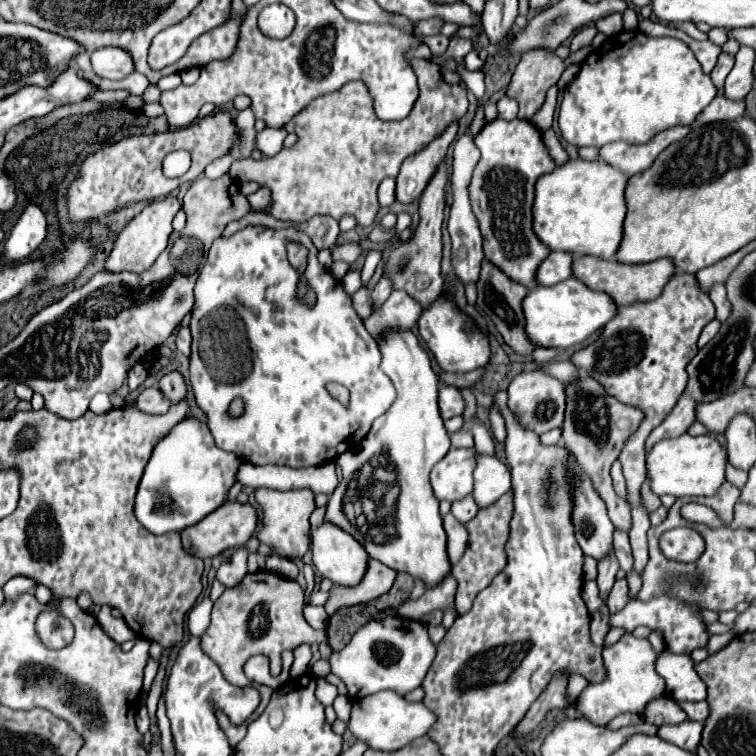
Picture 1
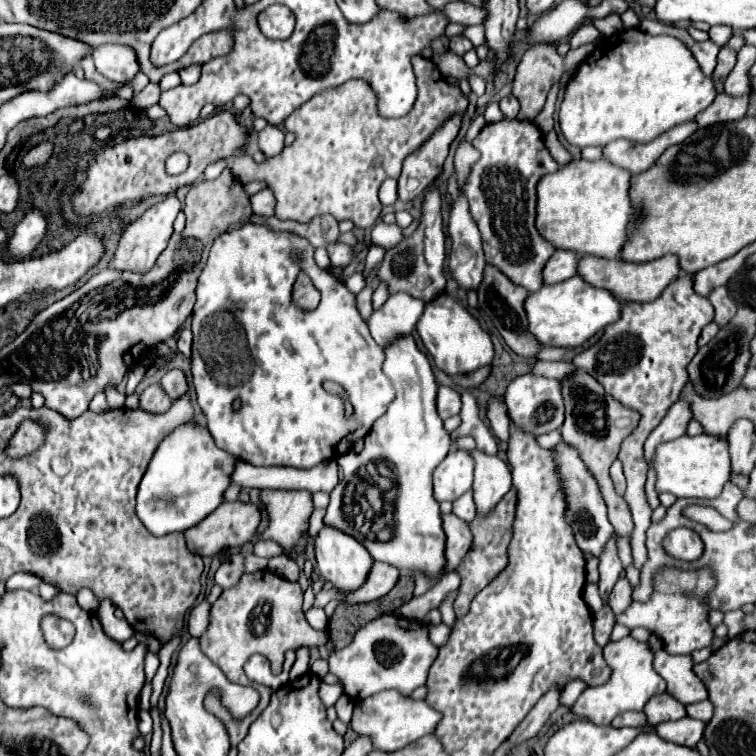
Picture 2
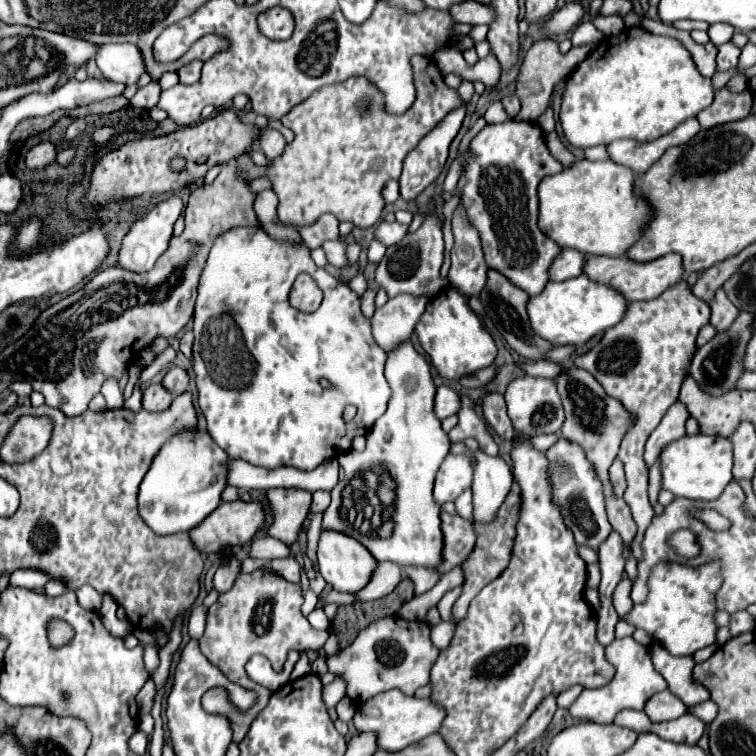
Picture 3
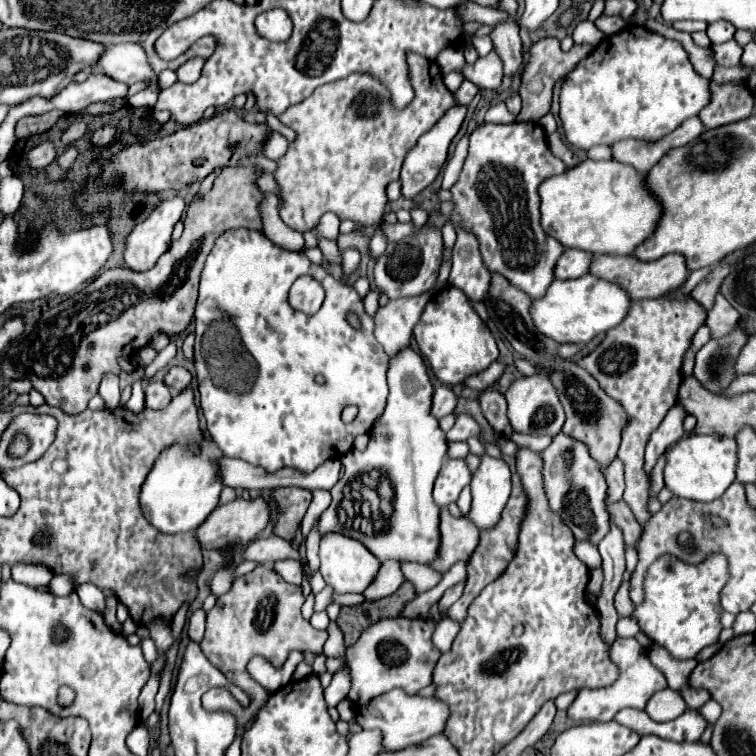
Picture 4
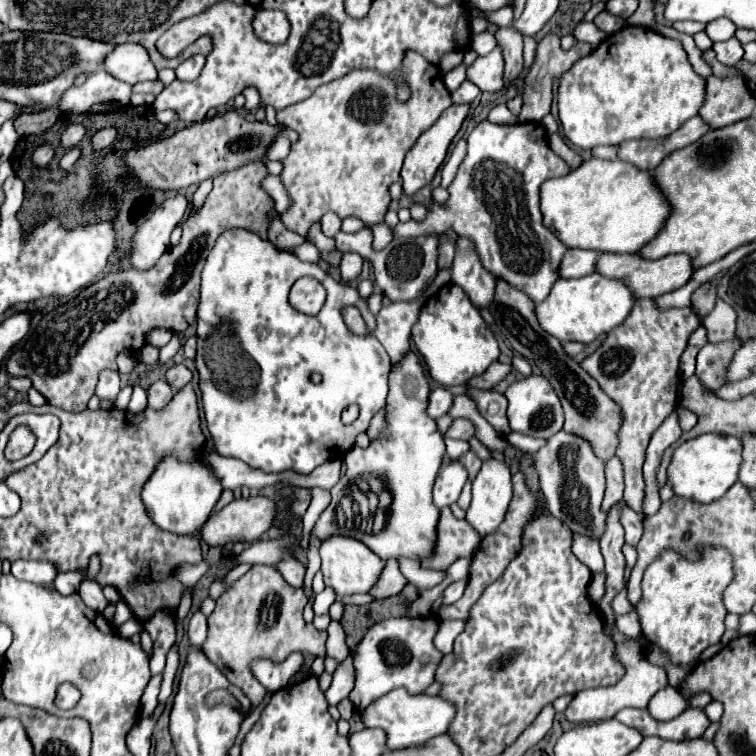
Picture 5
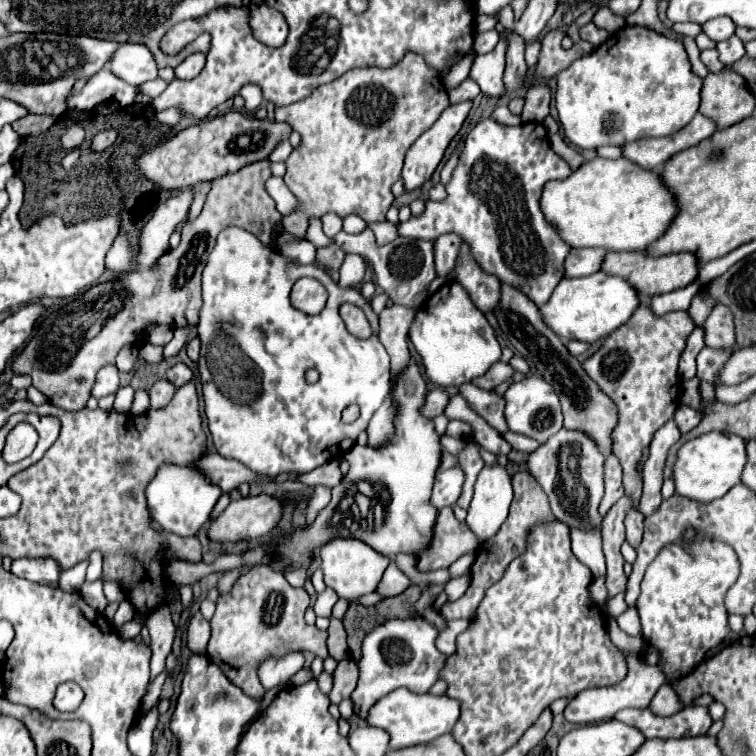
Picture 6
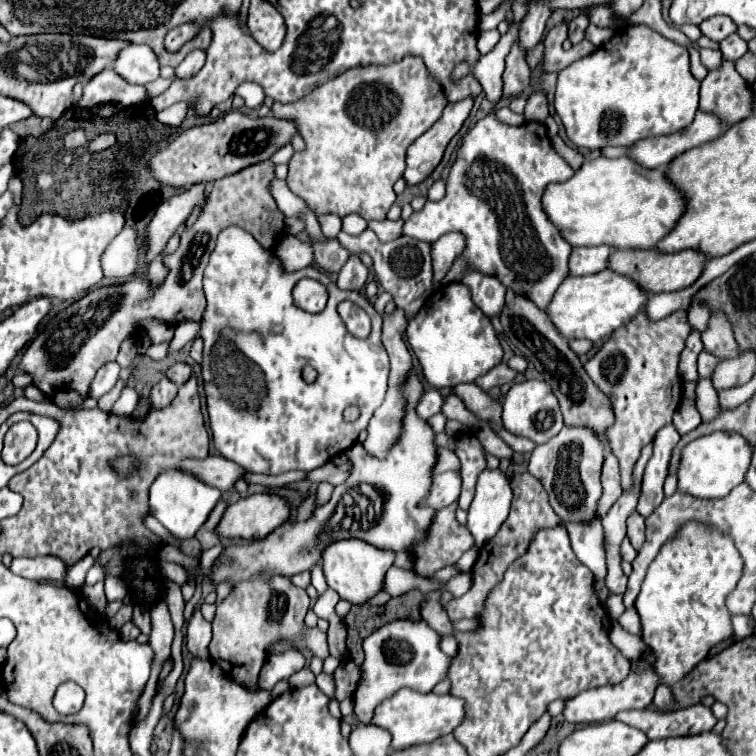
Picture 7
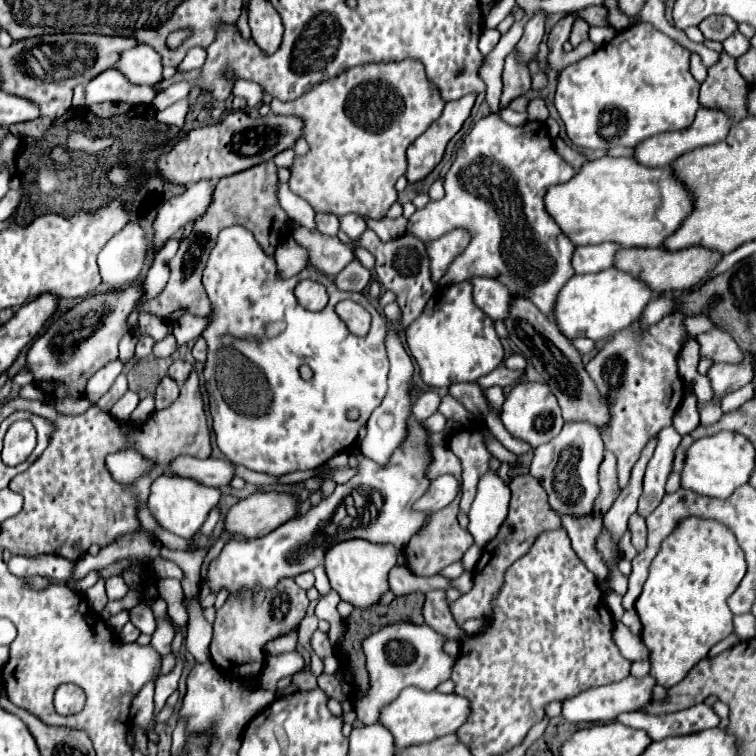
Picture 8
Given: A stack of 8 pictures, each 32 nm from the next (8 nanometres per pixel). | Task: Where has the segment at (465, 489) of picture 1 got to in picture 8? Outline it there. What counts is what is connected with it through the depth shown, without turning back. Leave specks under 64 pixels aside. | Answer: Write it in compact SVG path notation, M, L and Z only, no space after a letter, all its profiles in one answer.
M444 474L432 480L428 492L414 504L416 510L426 512L438 512L444 506L448 506L460 492L460 482L452 474Z

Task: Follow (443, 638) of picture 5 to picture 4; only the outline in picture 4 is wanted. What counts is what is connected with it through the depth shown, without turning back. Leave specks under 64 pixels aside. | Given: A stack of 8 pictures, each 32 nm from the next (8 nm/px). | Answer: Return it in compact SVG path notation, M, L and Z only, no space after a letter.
M436 628L434 634L432 634L432 640L434 640L434 646L442 652L446 652L450 646L452 646L452 640L454 640L454 628Z

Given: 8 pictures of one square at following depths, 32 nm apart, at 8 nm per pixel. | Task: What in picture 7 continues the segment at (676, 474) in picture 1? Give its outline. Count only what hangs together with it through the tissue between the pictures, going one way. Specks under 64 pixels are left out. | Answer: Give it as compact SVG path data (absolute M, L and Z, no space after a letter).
M712 432L710 436L700 436L692 440L680 452L678 466L678 492L712 500L724 498L734 486L744 482L744 472L750 466L750 444L734 432Z

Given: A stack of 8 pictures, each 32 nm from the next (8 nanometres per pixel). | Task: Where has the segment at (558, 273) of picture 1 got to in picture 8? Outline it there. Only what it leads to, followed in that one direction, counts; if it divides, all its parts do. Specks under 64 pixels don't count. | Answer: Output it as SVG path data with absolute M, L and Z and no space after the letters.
M604 242L594 246L578 246L572 256L572 268L574 274L590 274L590 272L602 272L606 268L612 268L614 254L620 250L620 246Z

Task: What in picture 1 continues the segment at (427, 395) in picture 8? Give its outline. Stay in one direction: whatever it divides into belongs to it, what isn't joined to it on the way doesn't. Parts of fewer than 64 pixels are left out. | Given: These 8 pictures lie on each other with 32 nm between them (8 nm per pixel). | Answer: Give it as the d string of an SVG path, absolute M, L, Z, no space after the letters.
M442 386L440 388L440 412L442 412L442 418L448 420L452 416L460 416L464 414L464 408L466 408L466 402L460 394L458 388L452 388L452 386Z

